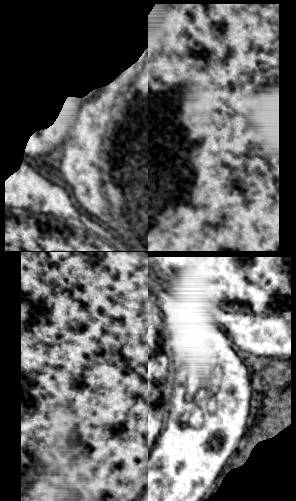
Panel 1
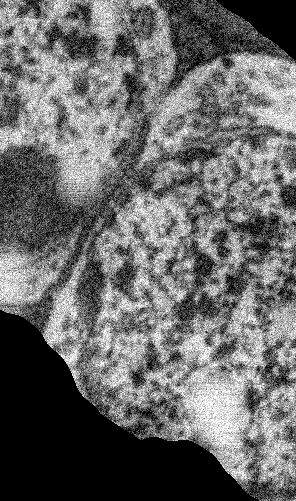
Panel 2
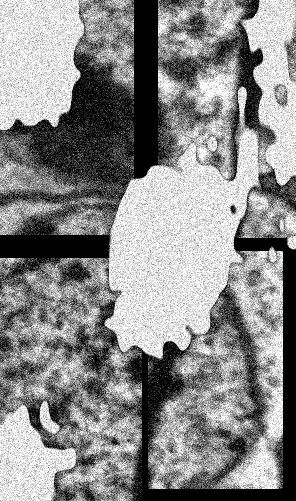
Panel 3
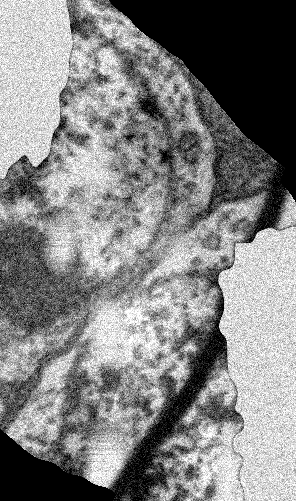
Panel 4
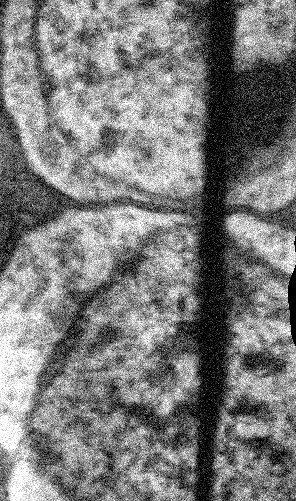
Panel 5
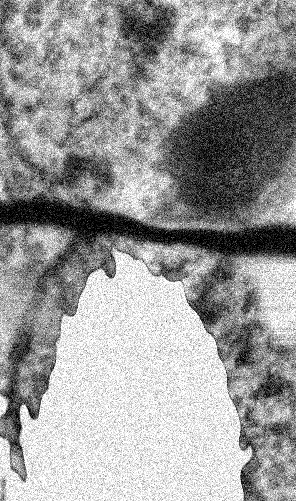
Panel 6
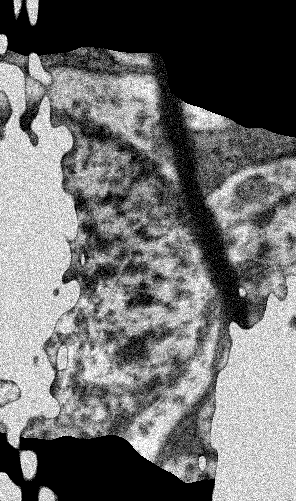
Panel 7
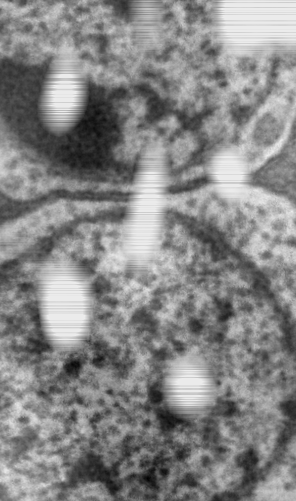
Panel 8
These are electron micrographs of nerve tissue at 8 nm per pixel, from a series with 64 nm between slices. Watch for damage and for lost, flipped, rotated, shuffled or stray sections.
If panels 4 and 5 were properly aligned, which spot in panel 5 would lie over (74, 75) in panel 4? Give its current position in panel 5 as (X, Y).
(78, 24)

